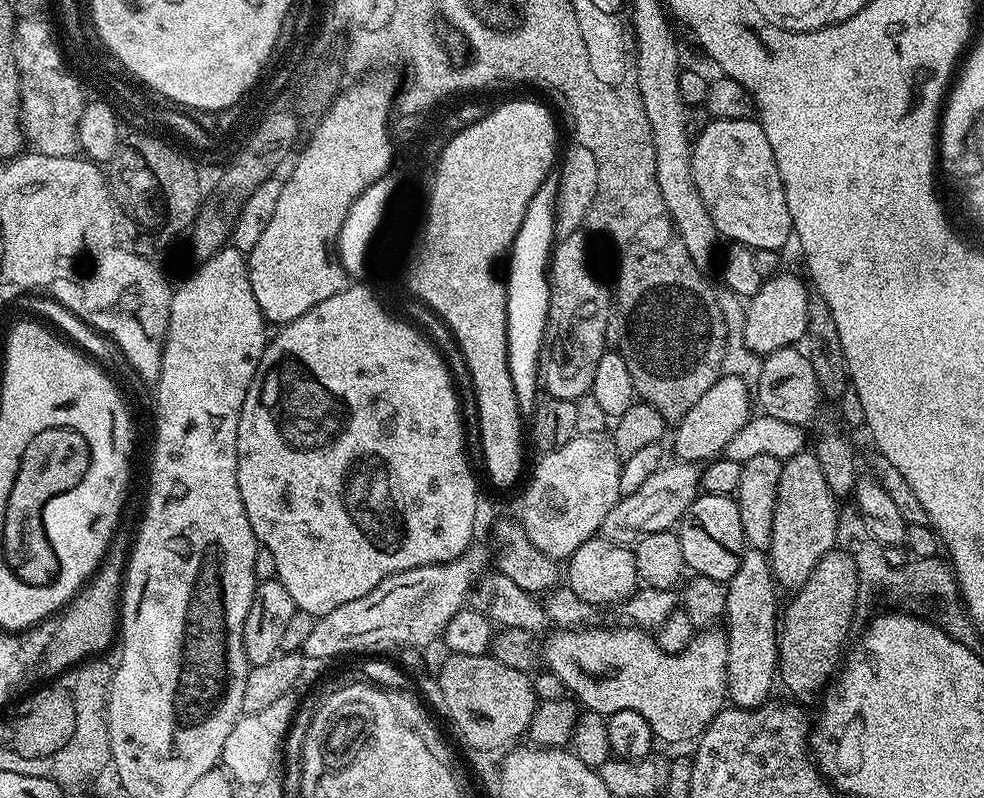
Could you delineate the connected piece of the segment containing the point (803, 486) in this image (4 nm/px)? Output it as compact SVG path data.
M805 450L783 461L774 506L772 541L766 549L772 573L781 589L800 588L821 558L837 547L836 531L840 528L840 516L836 513L836 504L837 497L833 496L830 486L826 486L826 477L822 474L822 466L818 466L815 451Z

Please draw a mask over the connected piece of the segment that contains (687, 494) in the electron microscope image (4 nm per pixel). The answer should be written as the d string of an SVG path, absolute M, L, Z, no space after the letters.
M692 462L665 463L664 467L650 474L634 494L621 496L610 514L606 514L606 522L602 522L599 535L616 544L632 546L646 534L675 529L701 491L700 474L701 469Z

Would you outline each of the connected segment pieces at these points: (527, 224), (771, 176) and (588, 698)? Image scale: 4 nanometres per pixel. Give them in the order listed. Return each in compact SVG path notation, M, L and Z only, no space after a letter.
M549 174L542 182L542 186L538 186L538 190L534 194L534 198L530 198L530 206L526 210L526 218L522 218L522 226L518 230L516 241L512 243L512 247L510 249L510 257L512 256L512 261L508 264L508 280L506 276L506 291L508 294L508 365L510 366L510 378L514 382L514 394L518 398L520 414L521 417L524 418L531 418L535 416L538 397L542 392L540 386L540 348L544 344L544 327L548 321L548 278L546 275L546 269L550 263L550 253L554 247L554 239L552 240L552 236L554 237L554 229L556 226L556 195L558 194L559 181L559 175Z
M749 118L747 120L714 120L714 119L709 119L707 121L708 125L705 126L704 129L701 130L700 133L697 134L695 133L694 139L692 140L692 177L694 178L694 182L698 186L698 194L702 194L702 202L706 202L706 210L710 210L710 218L714 218L714 226L716 227L717 233L721 237L724 236L731 242L733 245L736 246L743 246L749 250L755 250L758 248L761 248L762 250L780 250L783 249L783 244L787 242L789 239L790 241L793 239L794 233L792 231L792 219L790 218L790 206L786 206L786 194L784 193L784 183L782 182L782 178L778 174L778 166L774 162L774 150L770 150L770 142L768 139L766 139L766 134L762 130L762 126L760 125L759 119L756 118Z
M581 626L579 628L566 628L563 630L552 630L543 637L542 640L542 664L545 669L554 674L558 674L558 678L562 678L565 689L587 711L597 712L599 716L605 718L612 716L618 710L634 710L638 714L642 714L642 718L646 718L646 722L650 722L650 730L653 737L657 741L665 740L668 744L684 744L695 741L706 730L706 726L710 726L710 722L714 722L714 718L726 706L726 697L728 695L727 682L727 635L719 627L713 626L707 630L700 630L693 635L692 640L686 646L686 650L681 652L664 652L658 646L655 635L651 631L635 626L624 626L628 628L596 628L597 626Z

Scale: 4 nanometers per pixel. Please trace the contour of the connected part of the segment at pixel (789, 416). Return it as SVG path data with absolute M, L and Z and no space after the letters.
M793 346L774 350L759 363L760 373L756 376L756 388L754 384L754 400L759 411L782 422L808 426L816 416L816 407L822 401L822 393L818 378L814 378L814 366L810 366L807 355L799 347Z

